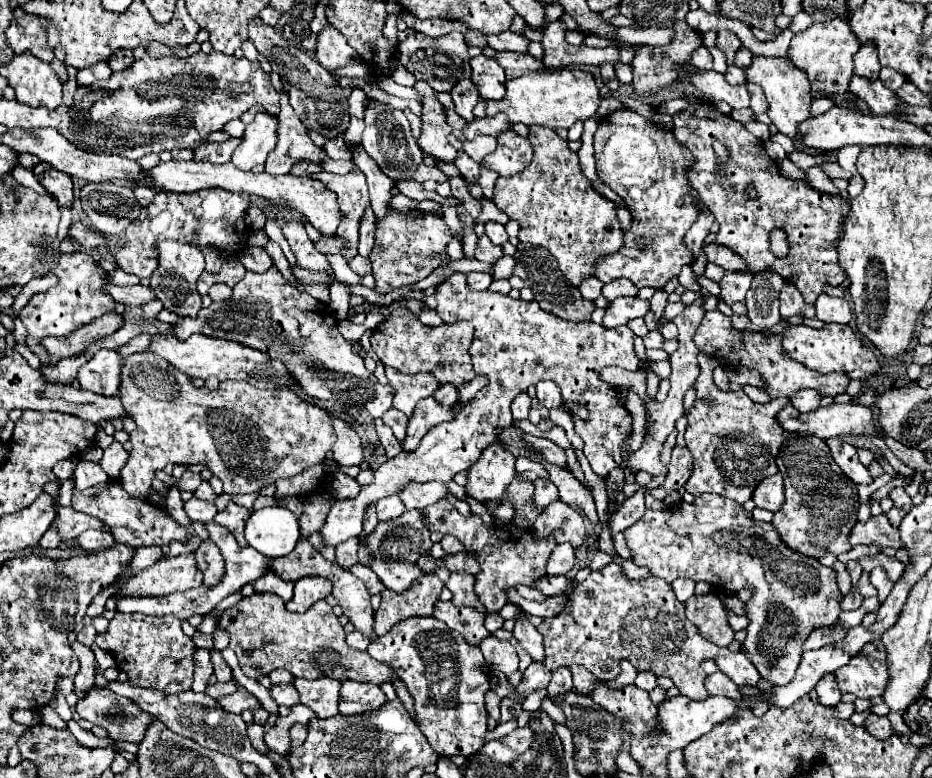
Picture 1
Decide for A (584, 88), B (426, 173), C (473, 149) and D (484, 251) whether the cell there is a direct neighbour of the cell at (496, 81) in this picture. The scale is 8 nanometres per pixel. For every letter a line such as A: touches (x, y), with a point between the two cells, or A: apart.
A: touches (501, 97)
B: apart
C: apart
D: apart

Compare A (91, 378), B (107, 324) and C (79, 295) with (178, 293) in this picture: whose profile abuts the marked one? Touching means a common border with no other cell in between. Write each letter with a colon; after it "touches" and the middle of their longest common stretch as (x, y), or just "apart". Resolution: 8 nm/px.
A: apart
B: apart
C: apart

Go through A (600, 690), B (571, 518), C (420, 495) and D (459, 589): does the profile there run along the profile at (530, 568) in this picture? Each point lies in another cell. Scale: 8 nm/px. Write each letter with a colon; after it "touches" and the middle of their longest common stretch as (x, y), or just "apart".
A: apart
B: touches (544, 536)
C: touches (433, 503)
D: touches (479, 597)

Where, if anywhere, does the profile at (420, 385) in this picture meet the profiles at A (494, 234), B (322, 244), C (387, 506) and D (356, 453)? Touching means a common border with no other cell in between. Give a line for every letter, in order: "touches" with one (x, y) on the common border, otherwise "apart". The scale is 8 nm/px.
A: apart
B: apart
C: apart
D: apart

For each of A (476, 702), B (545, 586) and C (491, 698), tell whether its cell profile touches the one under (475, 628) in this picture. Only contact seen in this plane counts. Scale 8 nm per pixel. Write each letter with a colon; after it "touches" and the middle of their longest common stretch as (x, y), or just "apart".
A: touches (455, 632)
B: apart
C: apart

